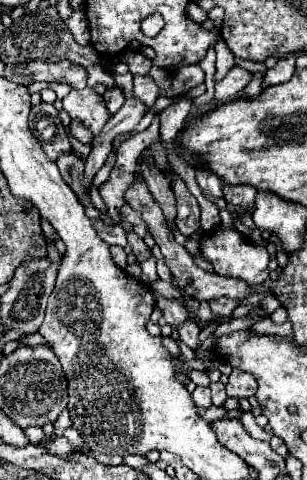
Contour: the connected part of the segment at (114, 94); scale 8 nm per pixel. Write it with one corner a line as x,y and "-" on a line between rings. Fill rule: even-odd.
115,87
115,91
105,91
103,99
105,99
105,103
107,103
107,111
109,111
111,115
115,115
115,113
121,109
121,105
125,103
125,97
123,97
121,87

